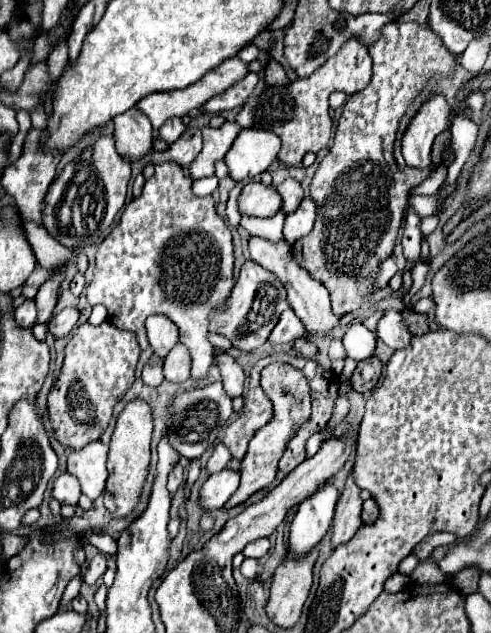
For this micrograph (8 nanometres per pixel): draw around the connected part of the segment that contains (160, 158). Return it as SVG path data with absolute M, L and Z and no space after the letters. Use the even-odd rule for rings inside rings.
M189 127L167 151L158 152L153 150L150 164L157 165L167 161L175 161L181 167L187 167L197 153L201 151L201 129L199 127Z

